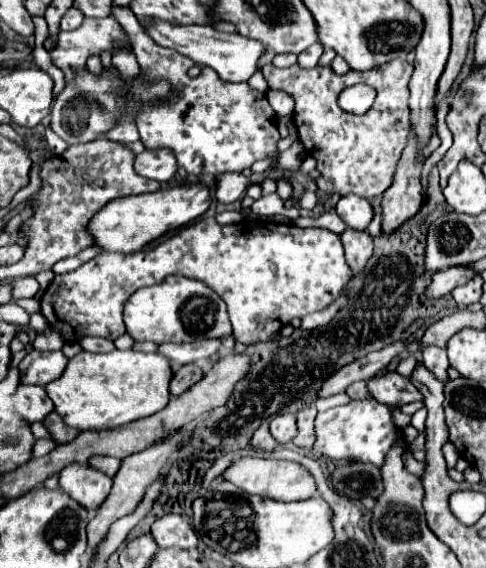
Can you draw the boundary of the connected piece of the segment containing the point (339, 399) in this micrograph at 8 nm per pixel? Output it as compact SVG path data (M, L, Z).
M339 393L327 398L318 399L316 402L316 409L318 411L325 411L329 408L345 405L351 401L350 397L345 393Z

